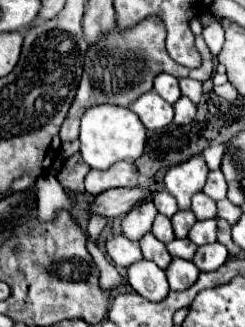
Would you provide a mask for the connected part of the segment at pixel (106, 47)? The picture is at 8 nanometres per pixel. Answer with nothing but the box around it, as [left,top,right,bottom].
[59,17,213,143]

